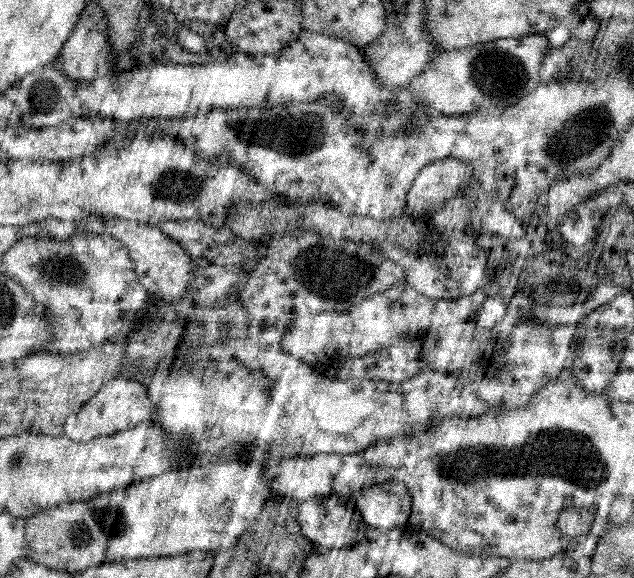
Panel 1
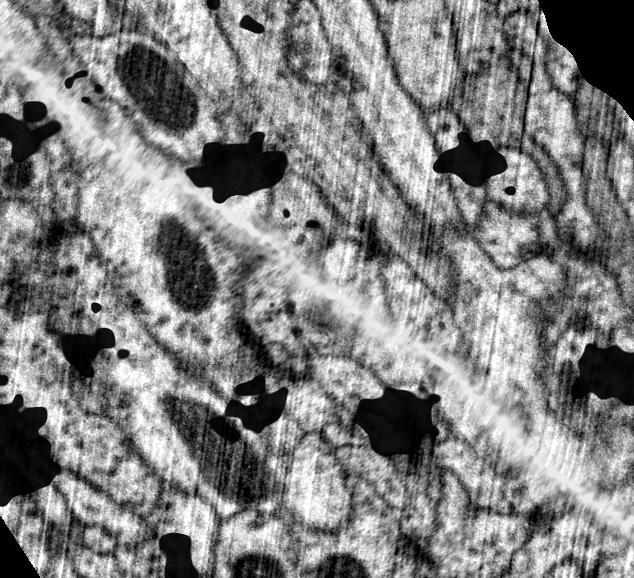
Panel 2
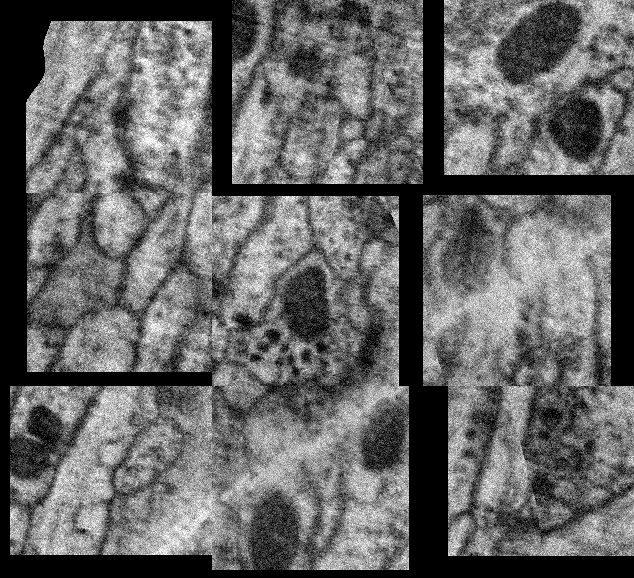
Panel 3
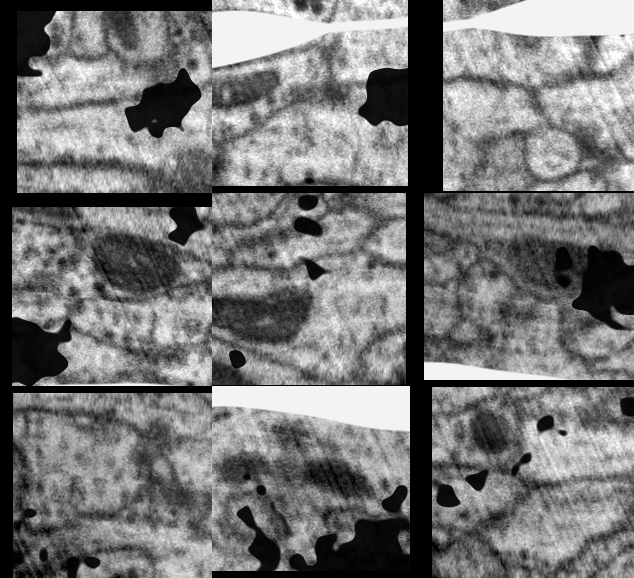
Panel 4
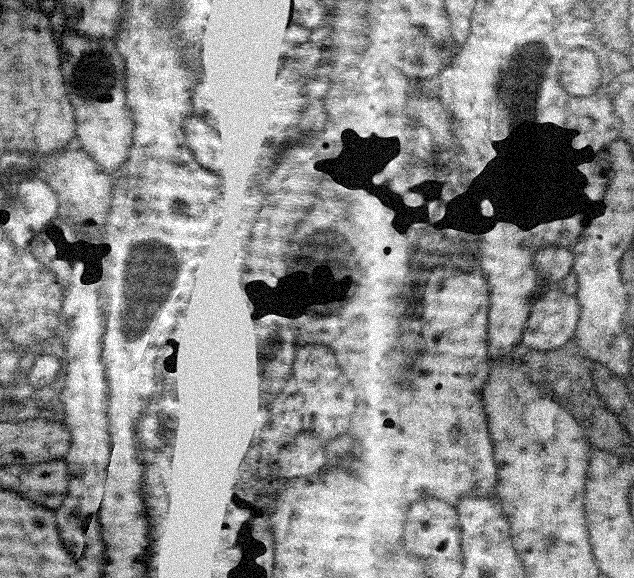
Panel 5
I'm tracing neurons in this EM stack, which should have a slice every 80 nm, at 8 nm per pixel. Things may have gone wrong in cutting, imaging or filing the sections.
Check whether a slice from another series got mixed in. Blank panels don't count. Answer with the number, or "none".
none

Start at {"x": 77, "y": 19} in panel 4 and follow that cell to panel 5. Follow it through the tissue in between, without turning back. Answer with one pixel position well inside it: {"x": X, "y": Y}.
{"x": 47, "y": 483}

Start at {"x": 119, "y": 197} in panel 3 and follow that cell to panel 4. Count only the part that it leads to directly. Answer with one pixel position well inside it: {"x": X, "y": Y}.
{"x": 550, "y": 154}

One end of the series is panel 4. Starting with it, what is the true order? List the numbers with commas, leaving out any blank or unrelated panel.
4, 5, 1, 3, 2

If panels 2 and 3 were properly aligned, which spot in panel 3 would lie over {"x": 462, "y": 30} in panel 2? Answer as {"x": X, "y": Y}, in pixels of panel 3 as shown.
{"x": 47, "y": 358}

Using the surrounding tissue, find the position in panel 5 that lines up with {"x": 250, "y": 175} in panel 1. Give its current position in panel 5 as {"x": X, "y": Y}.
{"x": 161, "y": 345}

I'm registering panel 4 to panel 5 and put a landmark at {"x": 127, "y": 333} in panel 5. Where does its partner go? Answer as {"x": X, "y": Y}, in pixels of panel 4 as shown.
{"x": 216, "y": 302}

